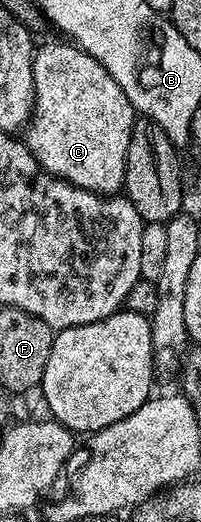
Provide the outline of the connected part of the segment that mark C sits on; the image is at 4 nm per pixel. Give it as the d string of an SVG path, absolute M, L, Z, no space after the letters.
M62 42L40 46L33 57L35 110L25 128L25 142L49 174L111 197L123 190L125 157L137 112L98 61L74 43Z

